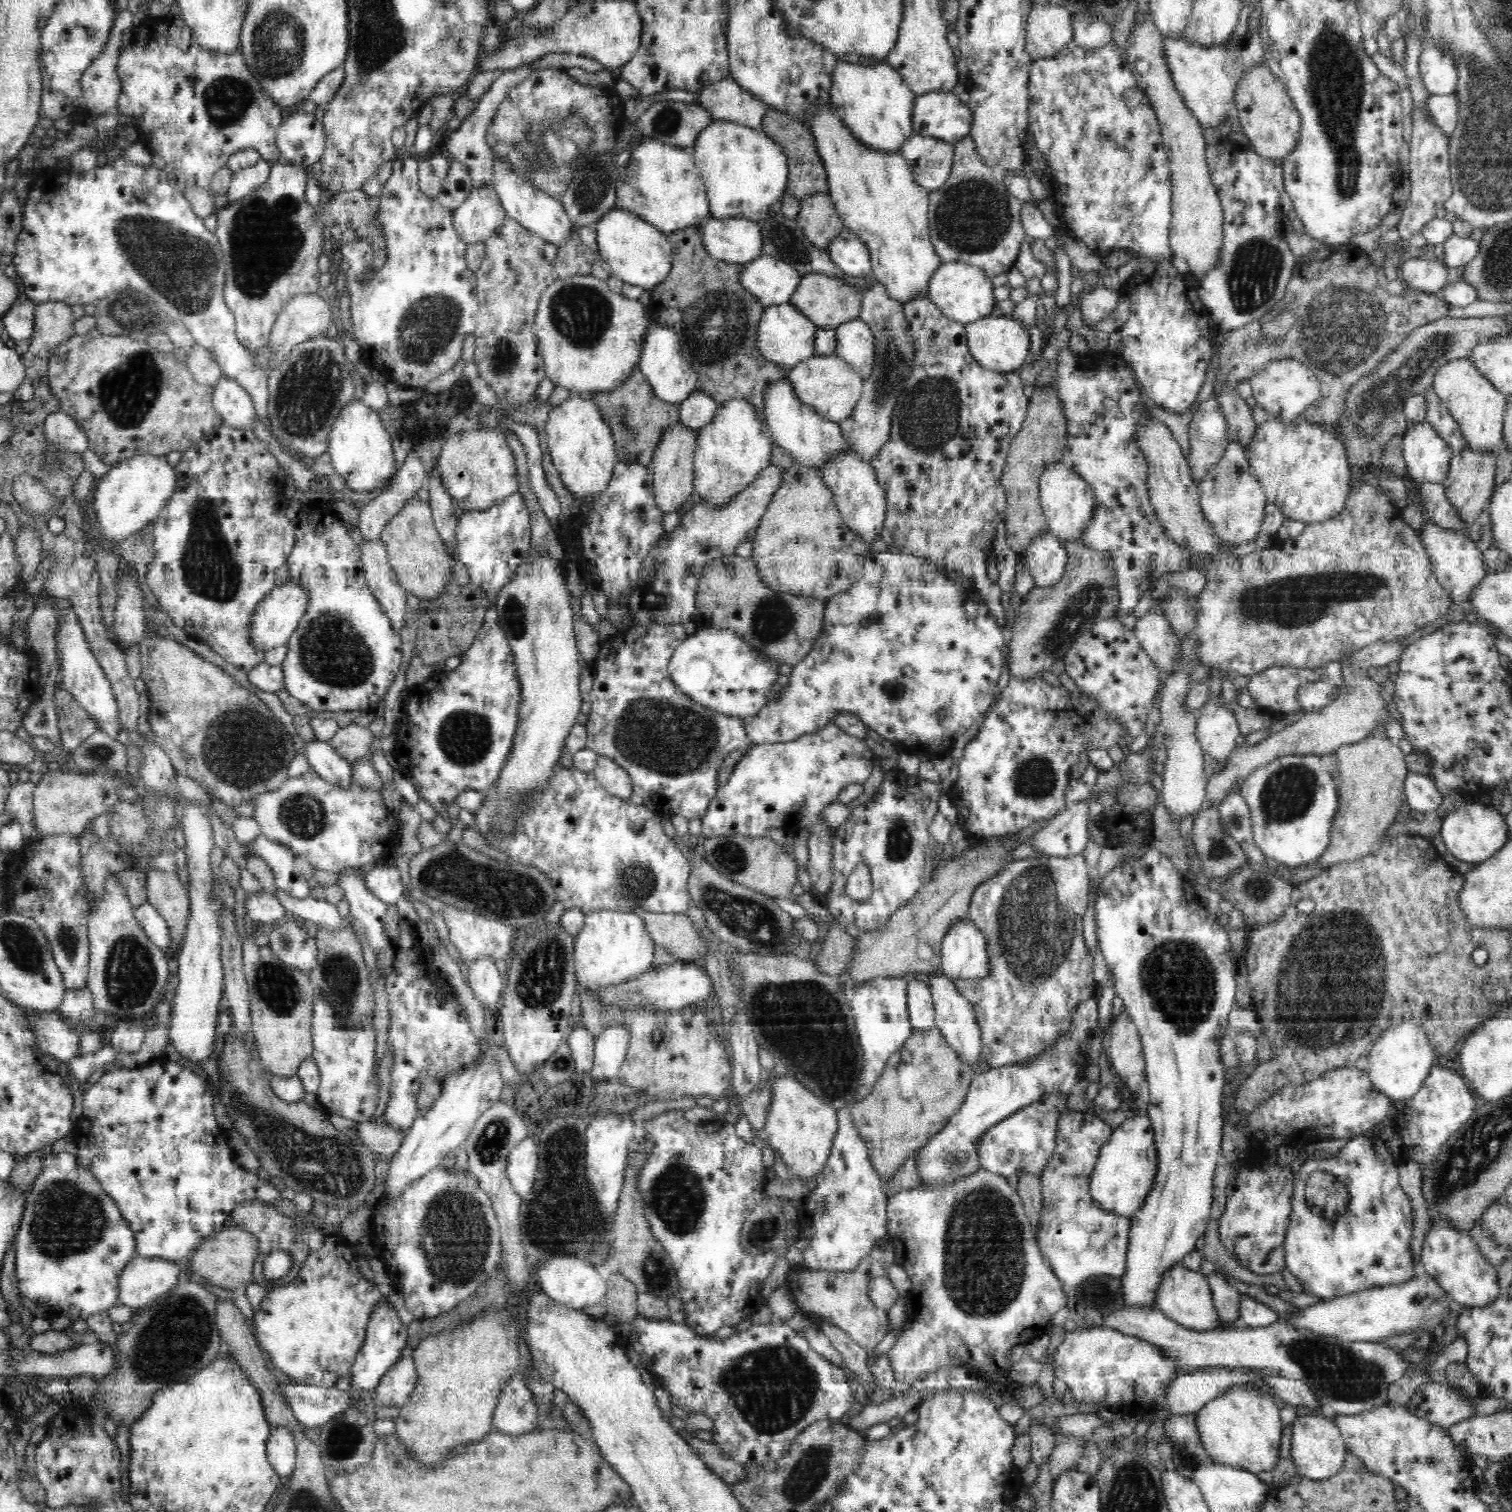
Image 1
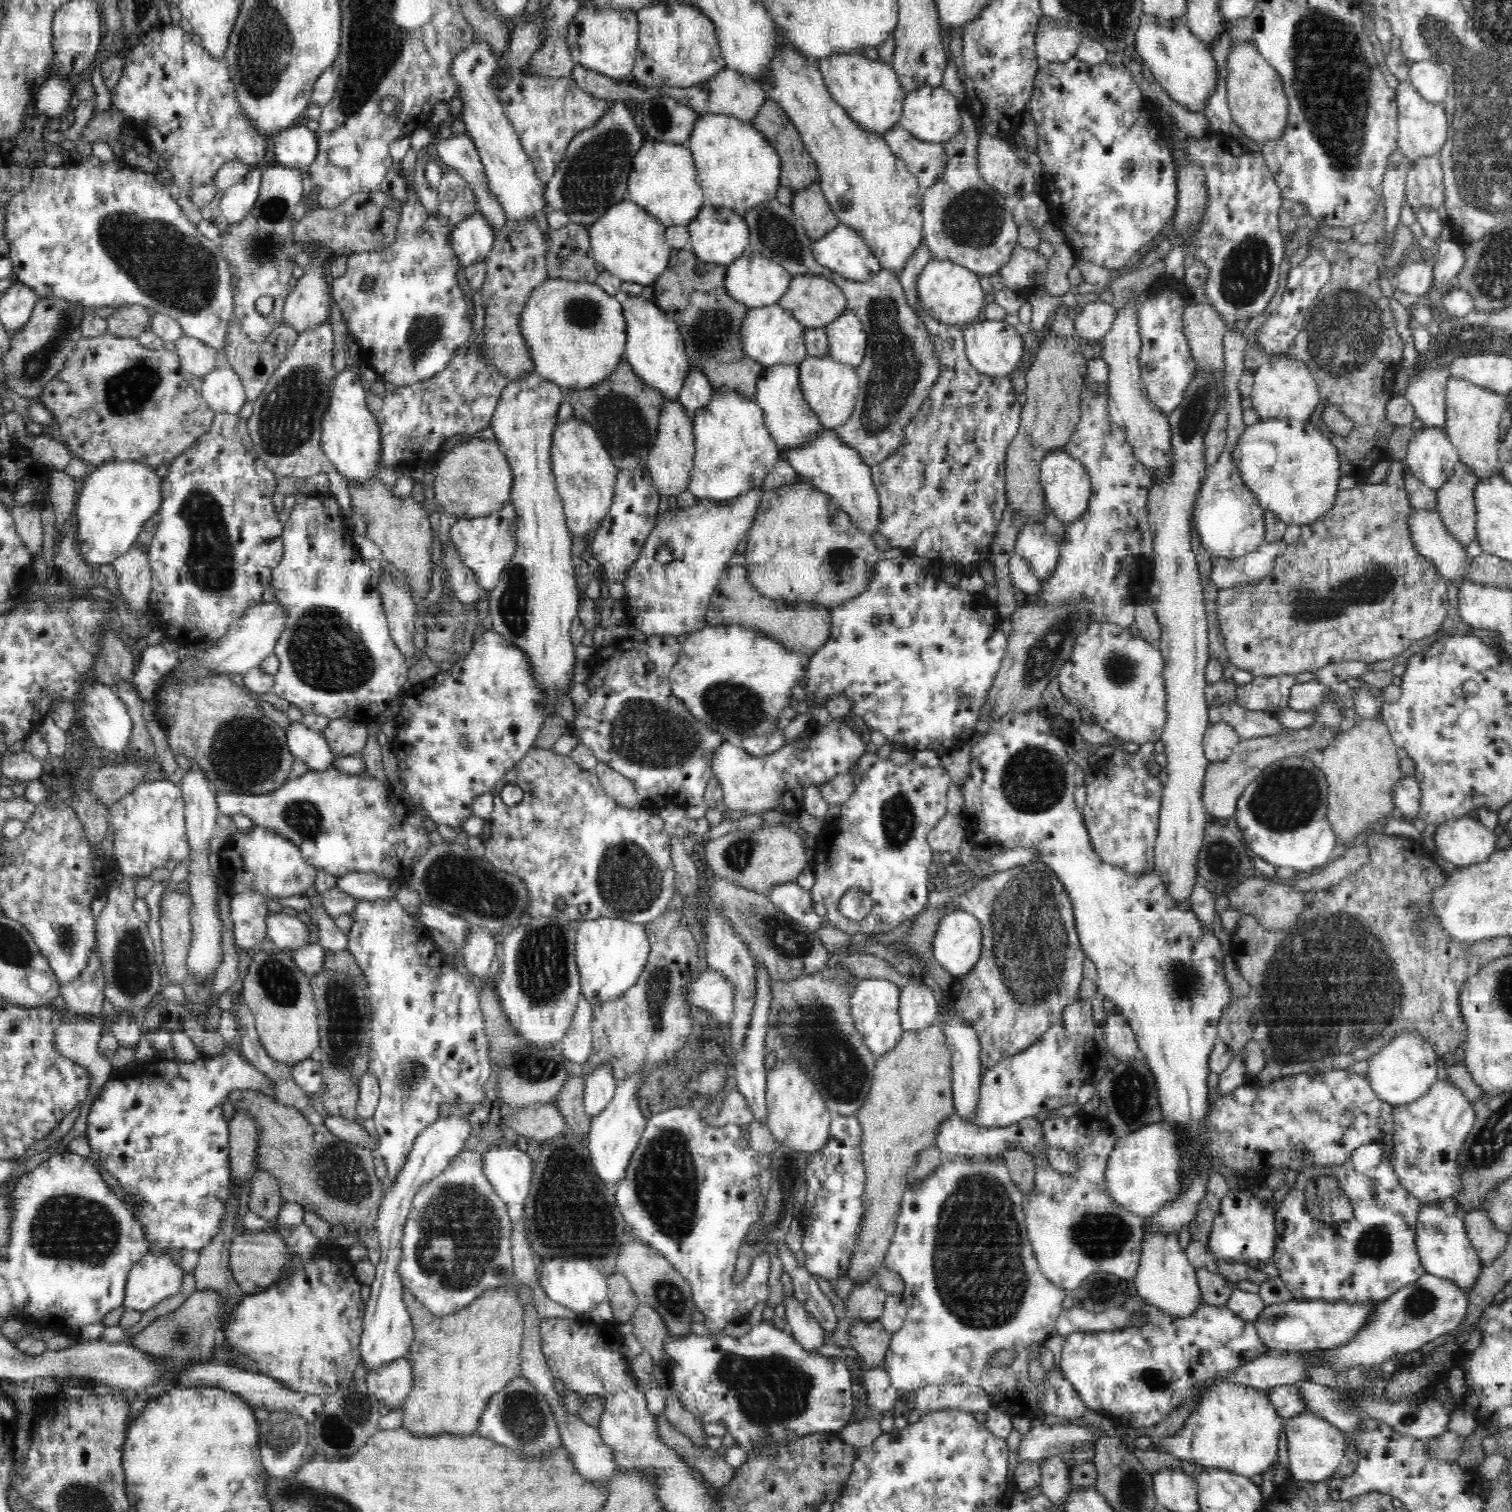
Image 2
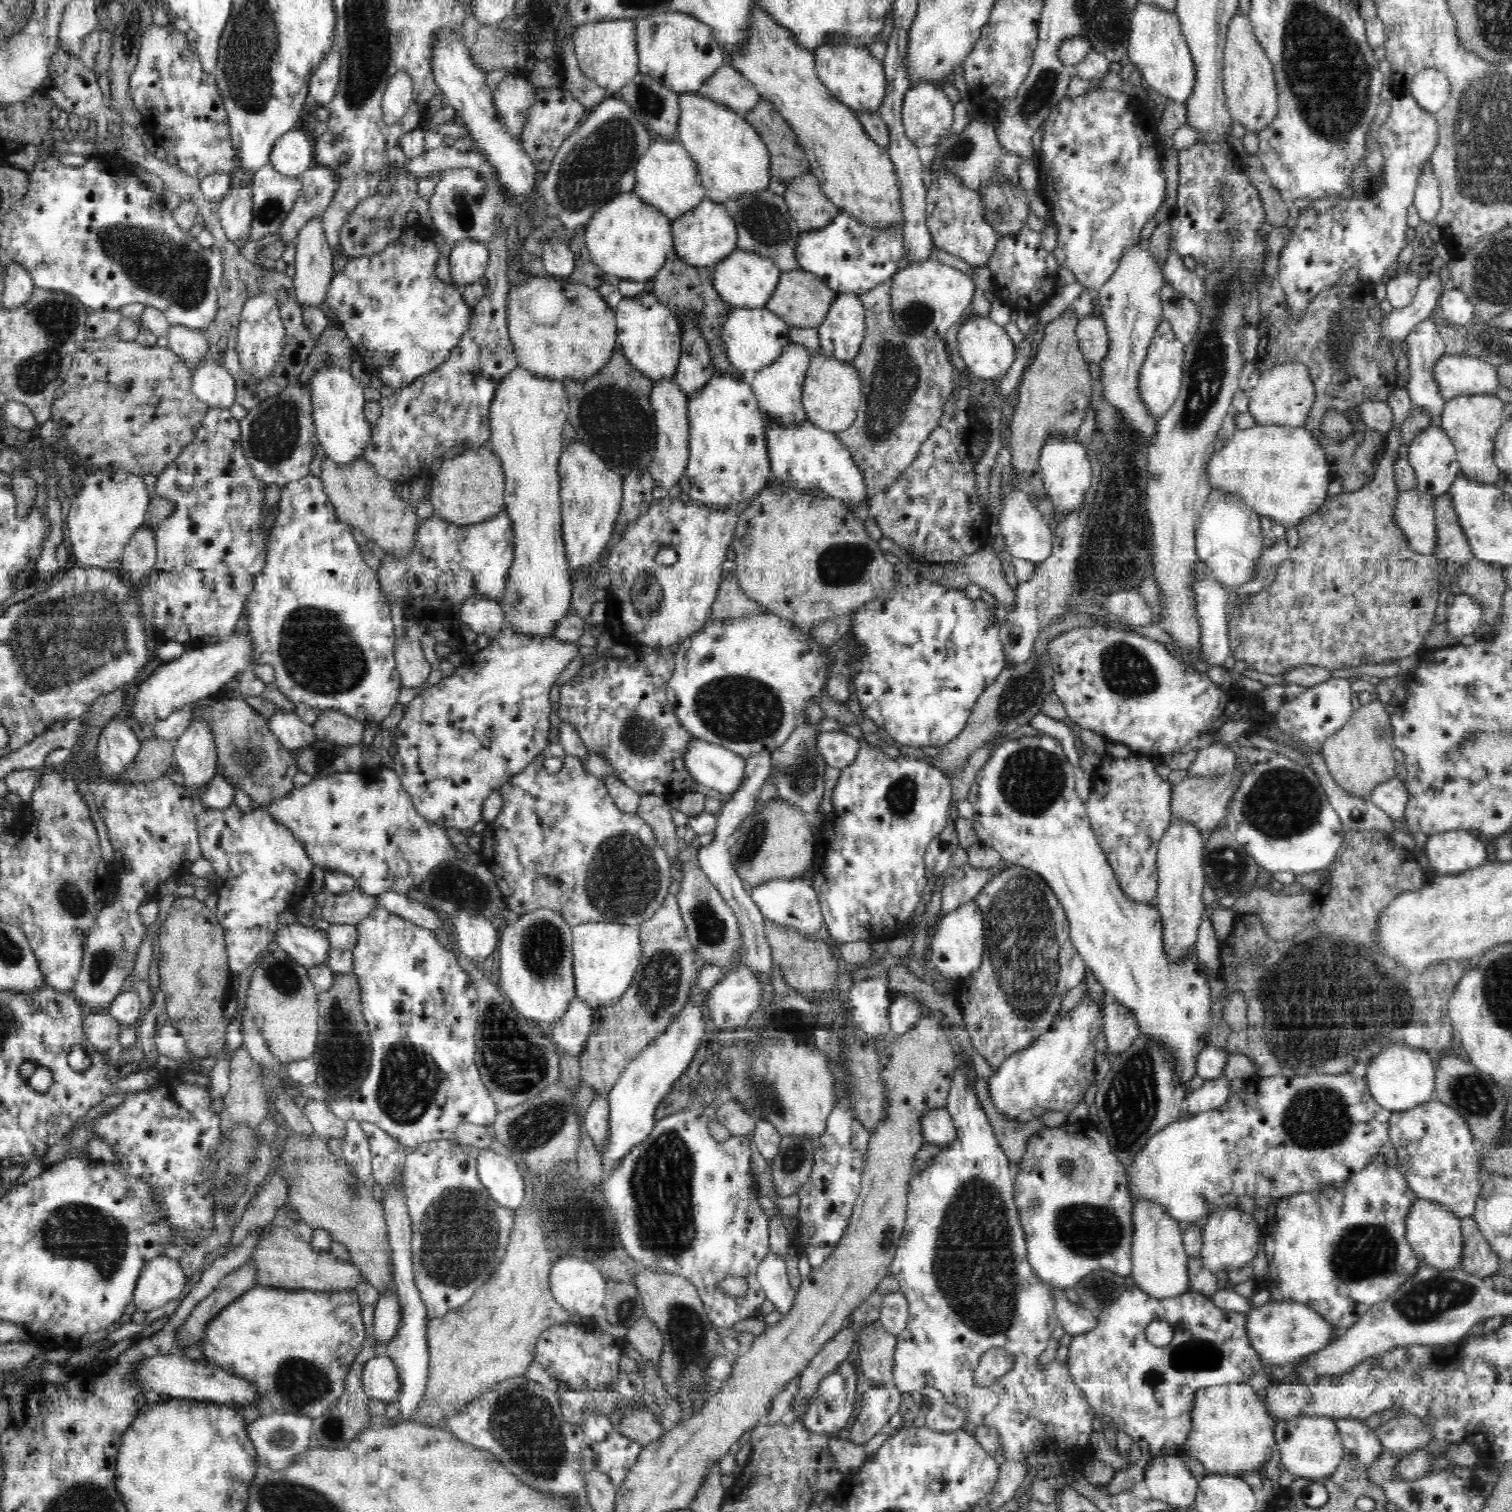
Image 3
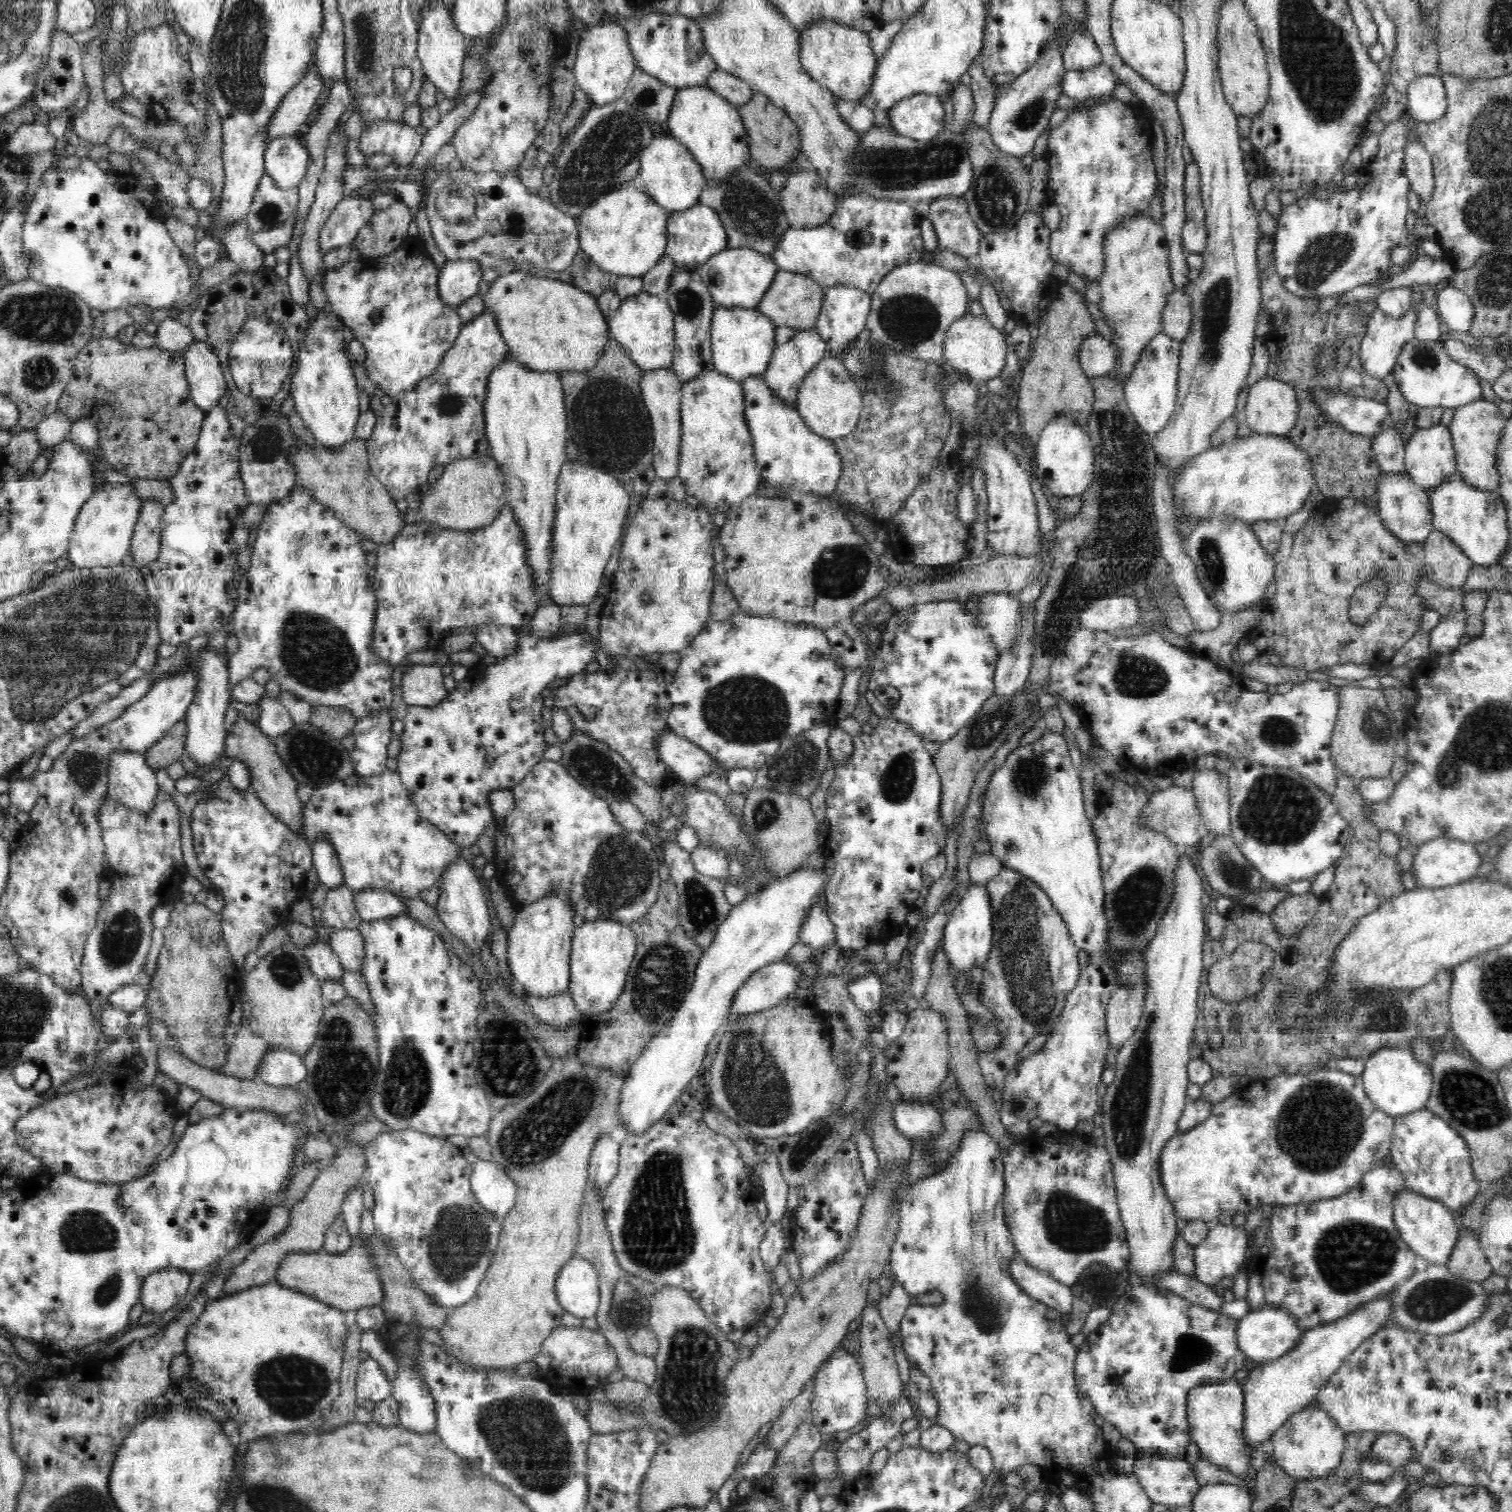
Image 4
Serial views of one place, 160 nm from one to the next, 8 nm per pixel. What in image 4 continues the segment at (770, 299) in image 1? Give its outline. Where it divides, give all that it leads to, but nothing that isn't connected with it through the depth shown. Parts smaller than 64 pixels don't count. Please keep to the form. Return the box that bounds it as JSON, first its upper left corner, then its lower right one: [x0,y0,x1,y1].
[696,248,779,309]

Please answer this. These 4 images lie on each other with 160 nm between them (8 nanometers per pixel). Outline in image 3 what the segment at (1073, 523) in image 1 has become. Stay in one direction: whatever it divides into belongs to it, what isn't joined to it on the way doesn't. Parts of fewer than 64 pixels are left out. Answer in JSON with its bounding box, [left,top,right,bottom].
[1038,437,1092,513]

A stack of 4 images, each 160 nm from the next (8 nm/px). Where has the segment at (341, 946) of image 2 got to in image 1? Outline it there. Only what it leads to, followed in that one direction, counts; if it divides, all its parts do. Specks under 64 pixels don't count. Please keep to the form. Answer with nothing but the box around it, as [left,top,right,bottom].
[276,888,348,930]

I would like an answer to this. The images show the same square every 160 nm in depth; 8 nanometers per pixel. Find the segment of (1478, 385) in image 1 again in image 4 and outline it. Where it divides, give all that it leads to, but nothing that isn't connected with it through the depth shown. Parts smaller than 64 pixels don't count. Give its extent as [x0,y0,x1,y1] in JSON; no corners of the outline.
[1449,398,1507,490]

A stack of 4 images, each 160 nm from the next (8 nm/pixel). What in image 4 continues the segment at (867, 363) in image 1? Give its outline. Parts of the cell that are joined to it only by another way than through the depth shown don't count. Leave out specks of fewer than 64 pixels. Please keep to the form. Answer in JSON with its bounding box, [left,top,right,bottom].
[814,286,871,359]

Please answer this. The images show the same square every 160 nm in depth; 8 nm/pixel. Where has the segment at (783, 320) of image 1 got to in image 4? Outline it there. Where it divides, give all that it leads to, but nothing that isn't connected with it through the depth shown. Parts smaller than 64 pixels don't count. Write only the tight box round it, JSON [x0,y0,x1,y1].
[710,307,777,382]

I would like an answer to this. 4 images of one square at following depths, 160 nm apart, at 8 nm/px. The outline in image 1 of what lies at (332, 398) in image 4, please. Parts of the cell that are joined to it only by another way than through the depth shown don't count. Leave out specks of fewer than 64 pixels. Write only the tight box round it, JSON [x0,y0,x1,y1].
[327,399,396,491]

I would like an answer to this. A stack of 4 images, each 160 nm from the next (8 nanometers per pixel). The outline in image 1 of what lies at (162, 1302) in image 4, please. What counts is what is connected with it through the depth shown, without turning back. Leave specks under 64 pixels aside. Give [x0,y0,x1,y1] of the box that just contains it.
[118,1256,180,1311]

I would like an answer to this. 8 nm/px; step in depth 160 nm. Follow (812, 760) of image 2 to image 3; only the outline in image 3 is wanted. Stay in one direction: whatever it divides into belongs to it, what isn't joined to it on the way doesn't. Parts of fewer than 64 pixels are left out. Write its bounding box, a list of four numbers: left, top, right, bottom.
[683,731,859,794]

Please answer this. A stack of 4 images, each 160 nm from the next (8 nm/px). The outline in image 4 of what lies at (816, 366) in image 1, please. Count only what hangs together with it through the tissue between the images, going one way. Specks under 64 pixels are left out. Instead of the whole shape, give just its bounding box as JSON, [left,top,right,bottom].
[795,356,863,441]

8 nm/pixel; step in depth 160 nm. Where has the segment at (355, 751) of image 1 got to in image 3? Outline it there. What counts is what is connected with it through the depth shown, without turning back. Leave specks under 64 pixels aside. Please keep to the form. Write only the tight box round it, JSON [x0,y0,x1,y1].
[313,711,365,746]

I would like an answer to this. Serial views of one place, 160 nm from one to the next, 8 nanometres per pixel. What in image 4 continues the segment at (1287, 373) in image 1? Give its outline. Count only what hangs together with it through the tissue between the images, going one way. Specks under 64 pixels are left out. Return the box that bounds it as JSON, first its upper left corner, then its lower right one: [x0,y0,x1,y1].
[1243,377,1298,436]

